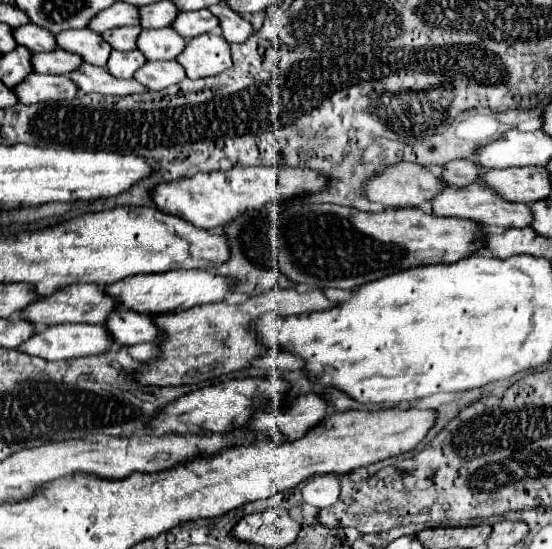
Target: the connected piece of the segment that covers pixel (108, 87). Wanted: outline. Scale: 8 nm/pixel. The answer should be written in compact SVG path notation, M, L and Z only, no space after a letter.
M82 64L78 70L70 74L70 78L78 84L80 92L84 94L98 92L98 94L110 94L110 96L126 96L126 94L148 92L148 88L142 86L136 78L120 80L112 76L106 68L92 66L92 64Z

